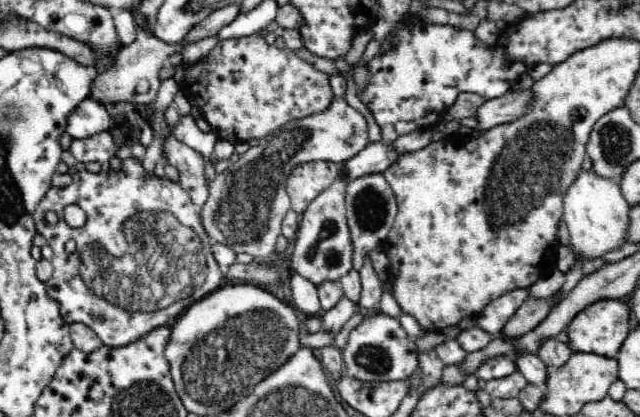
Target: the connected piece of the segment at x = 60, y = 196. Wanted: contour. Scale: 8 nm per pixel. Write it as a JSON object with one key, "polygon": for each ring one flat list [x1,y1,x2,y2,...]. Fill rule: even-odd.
{"polygon":[[134,157,123,161,123,167,119,171,109,169,90,173,83,170,76,171,72,177,73,181,68,187,53,186,44,195,33,215,37,233,46,238,53,251,50,262,54,266,54,271,52,277,44,284,49,299,60,307,62,319,69,324,83,323,91,327,103,343,110,347,124,347,154,328,172,323,170,317,180,316,180,313,184,313,184,309,188,309,188,305,192,306,194,301,199,301,192,299,190,295,194,289,202,287,204,279,208,285,206,293,217,289,222,281,222,269,213,256,210,238,202,226,199,208,178,182,172,182,166,177,160,179,155,175,148,176,144,172,143,162],[68,205,79,206,86,212,87,221,83,227,72,229,66,224,63,207],[48,213,56,213,58,221,50,223,46,219],[70,239,76,242,76,249,72,253,64,250],[108,255,120,257,118,263,110,263]]}

